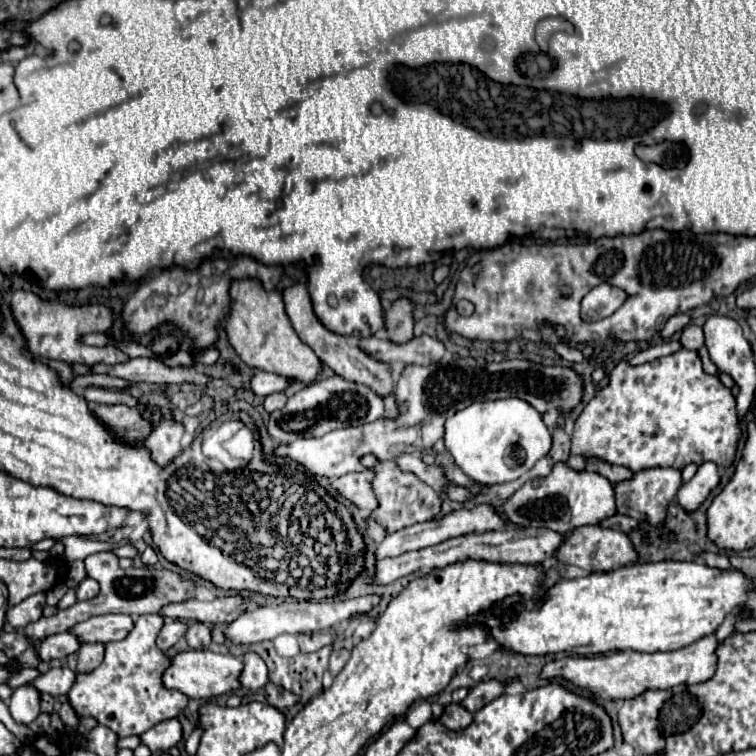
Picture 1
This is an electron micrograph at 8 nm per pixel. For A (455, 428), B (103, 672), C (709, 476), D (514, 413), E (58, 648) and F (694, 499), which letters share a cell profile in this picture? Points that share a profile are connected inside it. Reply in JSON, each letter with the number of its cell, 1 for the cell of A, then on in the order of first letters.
{"A":1,"B":2,"C":3,"D":1,"E":4,"F":3}

